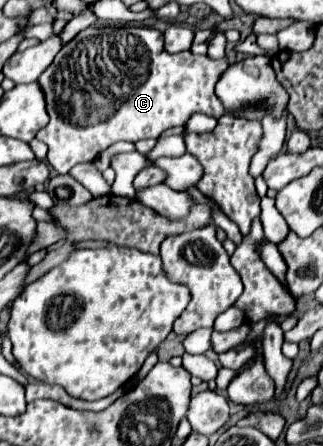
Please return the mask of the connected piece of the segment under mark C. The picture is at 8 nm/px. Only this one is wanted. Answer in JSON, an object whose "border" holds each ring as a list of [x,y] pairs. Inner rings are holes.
{"border":[[[107,26],[107,28],[85,28],[69,42],[69,122],[61,118],[55,106],[55,84],[59,74],[59,58],[39,76],[41,90],[45,92],[49,124],[37,132],[37,140],[47,144],[47,162],[59,174],[67,174],[75,164],[93,162],[97,154],[107,150],[111,144],[125,140],[137,142],[143,138],[159,138],[165,130],[185,126],[195,114],[207,114],[219,118],[223,106],[215,96],[215,84],[229,66],[227,58],[211,60],[209,56],[197,56],[193,52],[167,54],[163,50],[163,34],[155,28],[141,26]]]}

